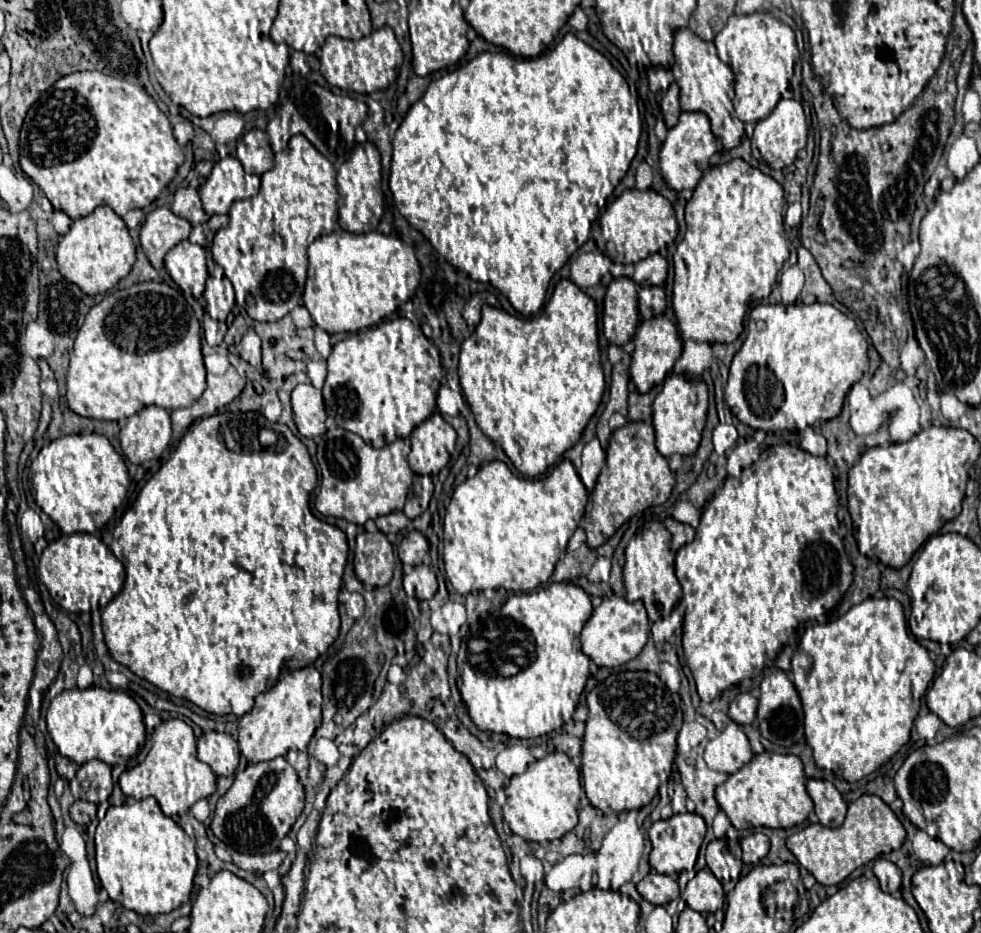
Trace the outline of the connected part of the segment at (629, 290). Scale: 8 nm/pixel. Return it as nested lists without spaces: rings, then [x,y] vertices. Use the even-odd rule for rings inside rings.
[[[629,277],[613,279],[605,293],[603,305],[603,333],[609,343],[625,345],[637,329],[637,291]]]

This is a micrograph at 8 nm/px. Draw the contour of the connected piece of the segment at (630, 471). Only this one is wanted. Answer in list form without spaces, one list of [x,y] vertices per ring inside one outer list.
[[[637,421],[613,431],[607,447],[607,463],[601,469],[597,485],[589,497],[591,522],[585,529],[587,545],[591,549],[601,547],[633,515],[645,511],[653,503],[655,505],[665,503],[667,497],[671,495],[673,485],[675,475],[671,473],[667,459],[657,453],[655,433],[651,425]]]

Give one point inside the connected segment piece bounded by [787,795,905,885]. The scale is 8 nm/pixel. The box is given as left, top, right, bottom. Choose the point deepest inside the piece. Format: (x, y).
(871, 829)

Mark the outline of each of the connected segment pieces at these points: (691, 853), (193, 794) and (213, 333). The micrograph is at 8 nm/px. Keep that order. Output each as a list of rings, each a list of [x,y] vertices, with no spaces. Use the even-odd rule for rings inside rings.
[[[683,813],[673,815],[671,819],[661,819],[651,825],[649,839],[653,843],[653,851],[649,857],[651,867],[655,867],[659,873],[673,875],[685,871],[693,871],[693,865],[697,861],[699,850],[707,831],[707,825],[701,815],[697,813]]]
[[[181,719],[163,721],[151,735],[151,751],[143,763],[125,771],[119,777],[119,785],[123,781],[123,793],[133,799],[155,797],[161,811],[167,817],[175,817],[187,813],[193,803],[215,793],[215,773],[197,759],[197,741],[193,729]]]
[[[209,315],[205,317],[205,323],[203,323],[203,333],[205,333],[205,339],[209,345],[221,345],[223,343],[223,327],[219,321],[213,321]]]

